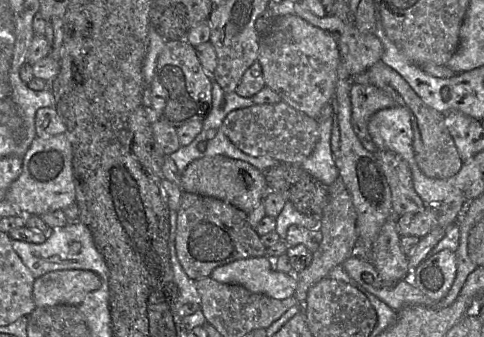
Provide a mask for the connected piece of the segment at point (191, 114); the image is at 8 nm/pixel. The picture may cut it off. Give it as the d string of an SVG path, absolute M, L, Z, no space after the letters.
M186 40L165 42L150 89L150 106L155 110L159 121L174 128L193 121L203 122L212 108L211 80L197 57L195 47Z

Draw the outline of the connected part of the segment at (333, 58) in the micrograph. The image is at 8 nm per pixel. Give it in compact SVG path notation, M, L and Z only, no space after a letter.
M296 15L276 18L270 31L260 37L257 62L262 67L266 87L278 93L286 104L316 120L320 117L323 107L334 97L340 61L336 39Z

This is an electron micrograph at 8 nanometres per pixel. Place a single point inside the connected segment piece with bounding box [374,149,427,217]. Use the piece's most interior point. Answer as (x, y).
(405, 199)

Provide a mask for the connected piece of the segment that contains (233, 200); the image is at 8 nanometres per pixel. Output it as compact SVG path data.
M226 156L203 157L191 162L182 172L183 191L214 197L249 213L268 192L264 173L251 164Z

